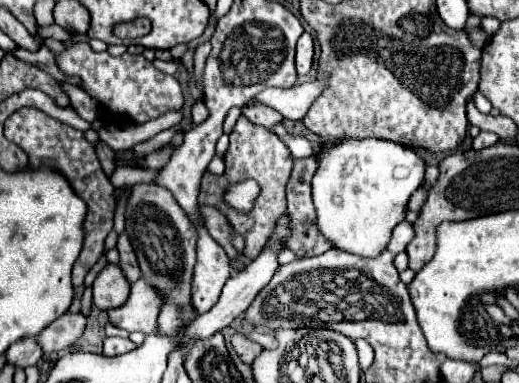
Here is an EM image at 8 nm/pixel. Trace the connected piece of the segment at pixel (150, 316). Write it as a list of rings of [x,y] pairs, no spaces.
[[[139,279],[131,285],[131,295],[125,305],[109,311],[109,323],[127,331],[155,333],[157,311],[161,309],[161,297],[145,279]]]

